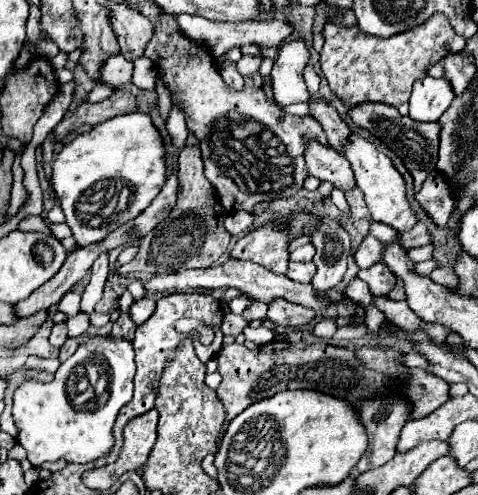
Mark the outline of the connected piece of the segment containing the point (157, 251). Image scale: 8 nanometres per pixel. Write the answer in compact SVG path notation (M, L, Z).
M186 145L180 151L178 169L178 201L170 211L164 225L158 225L150 235L142 237L138 255L118 269L121 276L134 271L146 271L152 275L164 275L168 271L186 271L194 267L212 267L216 259L226 251L230 233L224 227L228 211L220 205L214 187L204 177L204 165L198 145Z

